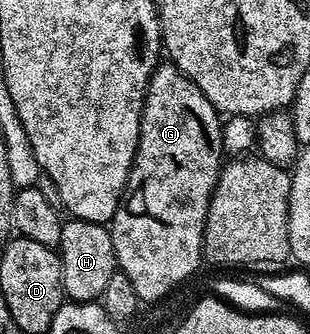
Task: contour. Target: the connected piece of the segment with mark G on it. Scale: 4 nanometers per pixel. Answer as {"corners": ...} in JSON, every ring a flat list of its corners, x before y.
{"corners":[[175,64,164,65,157,65,156,71,150,76,132,171,110,223,119,273,127,276,130,284,134,284,134,292,138,292,144,304,166,297,202,263,206,216,226,158,222,144,221,115]]}

